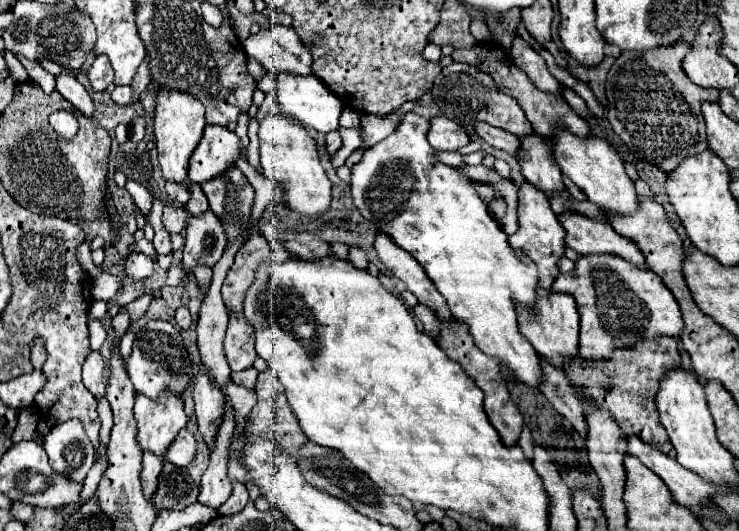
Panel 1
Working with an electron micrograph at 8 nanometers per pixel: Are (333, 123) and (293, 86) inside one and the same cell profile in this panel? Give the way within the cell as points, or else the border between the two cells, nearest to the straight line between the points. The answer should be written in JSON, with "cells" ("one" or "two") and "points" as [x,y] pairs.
{"cells":"one","points":[[332,119],[290,91]]}

